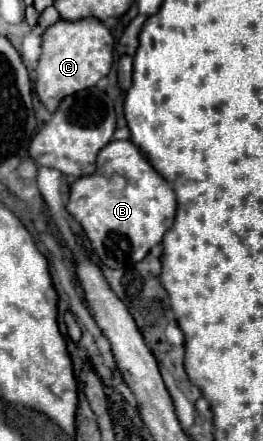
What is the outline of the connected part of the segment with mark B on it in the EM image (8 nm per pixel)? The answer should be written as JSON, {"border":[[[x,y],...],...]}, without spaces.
{"border":[[[114,139],[98,153],[96,173],[70,187],[66,209],[82,225],[94,255],[106,267],[120,269],[142,261],[162,241],[176,217],[176,195],[132,141]]]}

